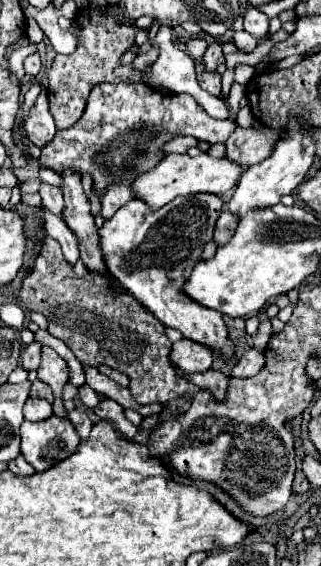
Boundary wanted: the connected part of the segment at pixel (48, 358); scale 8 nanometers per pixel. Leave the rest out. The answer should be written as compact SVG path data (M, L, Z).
M43 347L43 349L41 349L39 379L53 389L53 395L55 395L53 409L55 409L55 415L63 415L63 417L65 417L67 413L65 413L65 409L63 409L61 391L63 391L63 385L67 383L67 377L69 377L67 363L65 363L51 347Z

